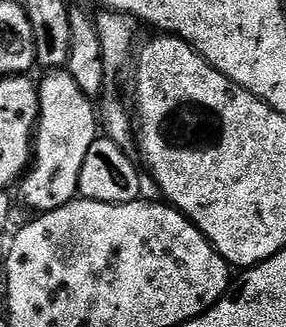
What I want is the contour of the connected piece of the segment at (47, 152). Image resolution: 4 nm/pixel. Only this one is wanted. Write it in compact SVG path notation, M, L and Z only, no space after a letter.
M52 70L45 76L38 84L40 117L32 141L32 166L18 185L20 200L32 214L53 212L77 199L82 161L98 138L98 108L93 97L82 94L67 70Z

